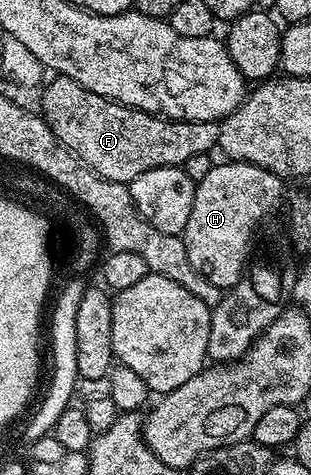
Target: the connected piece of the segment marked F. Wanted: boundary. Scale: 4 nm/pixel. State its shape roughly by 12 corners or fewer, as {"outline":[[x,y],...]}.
{"outline":[[52,75],[43,121],[97,175],[130,185],[219,143]]}

